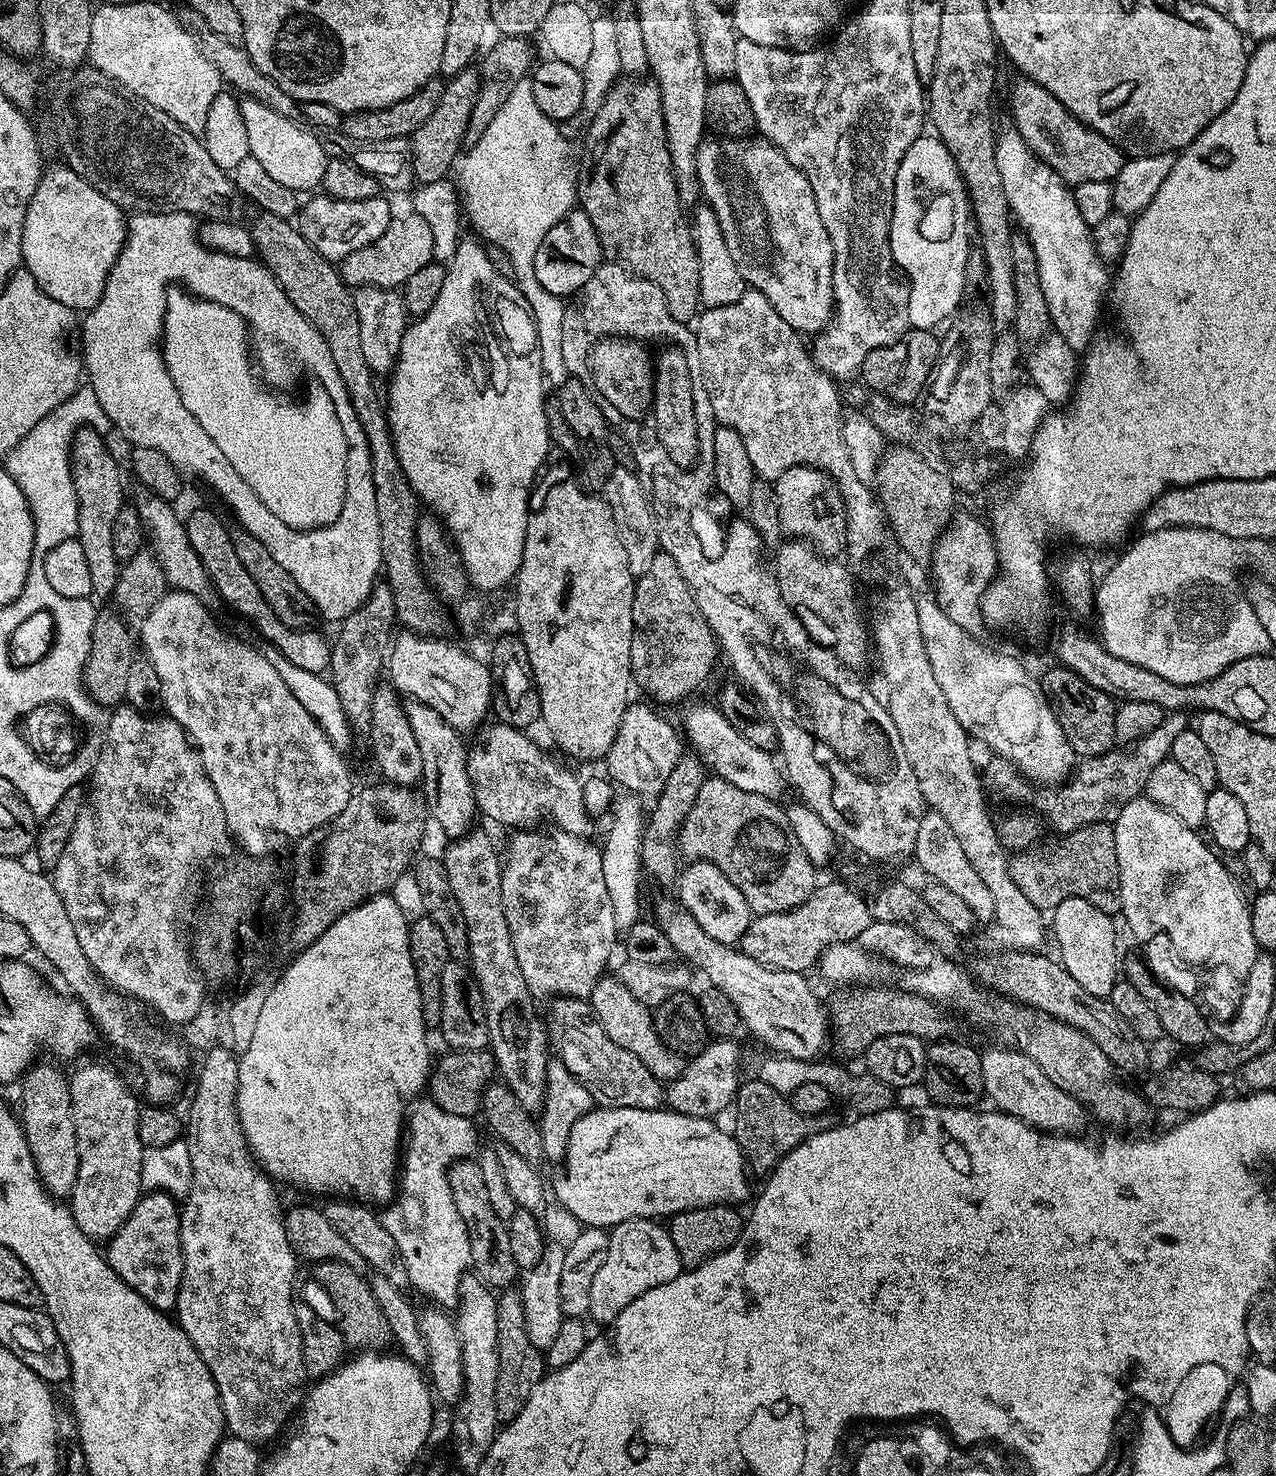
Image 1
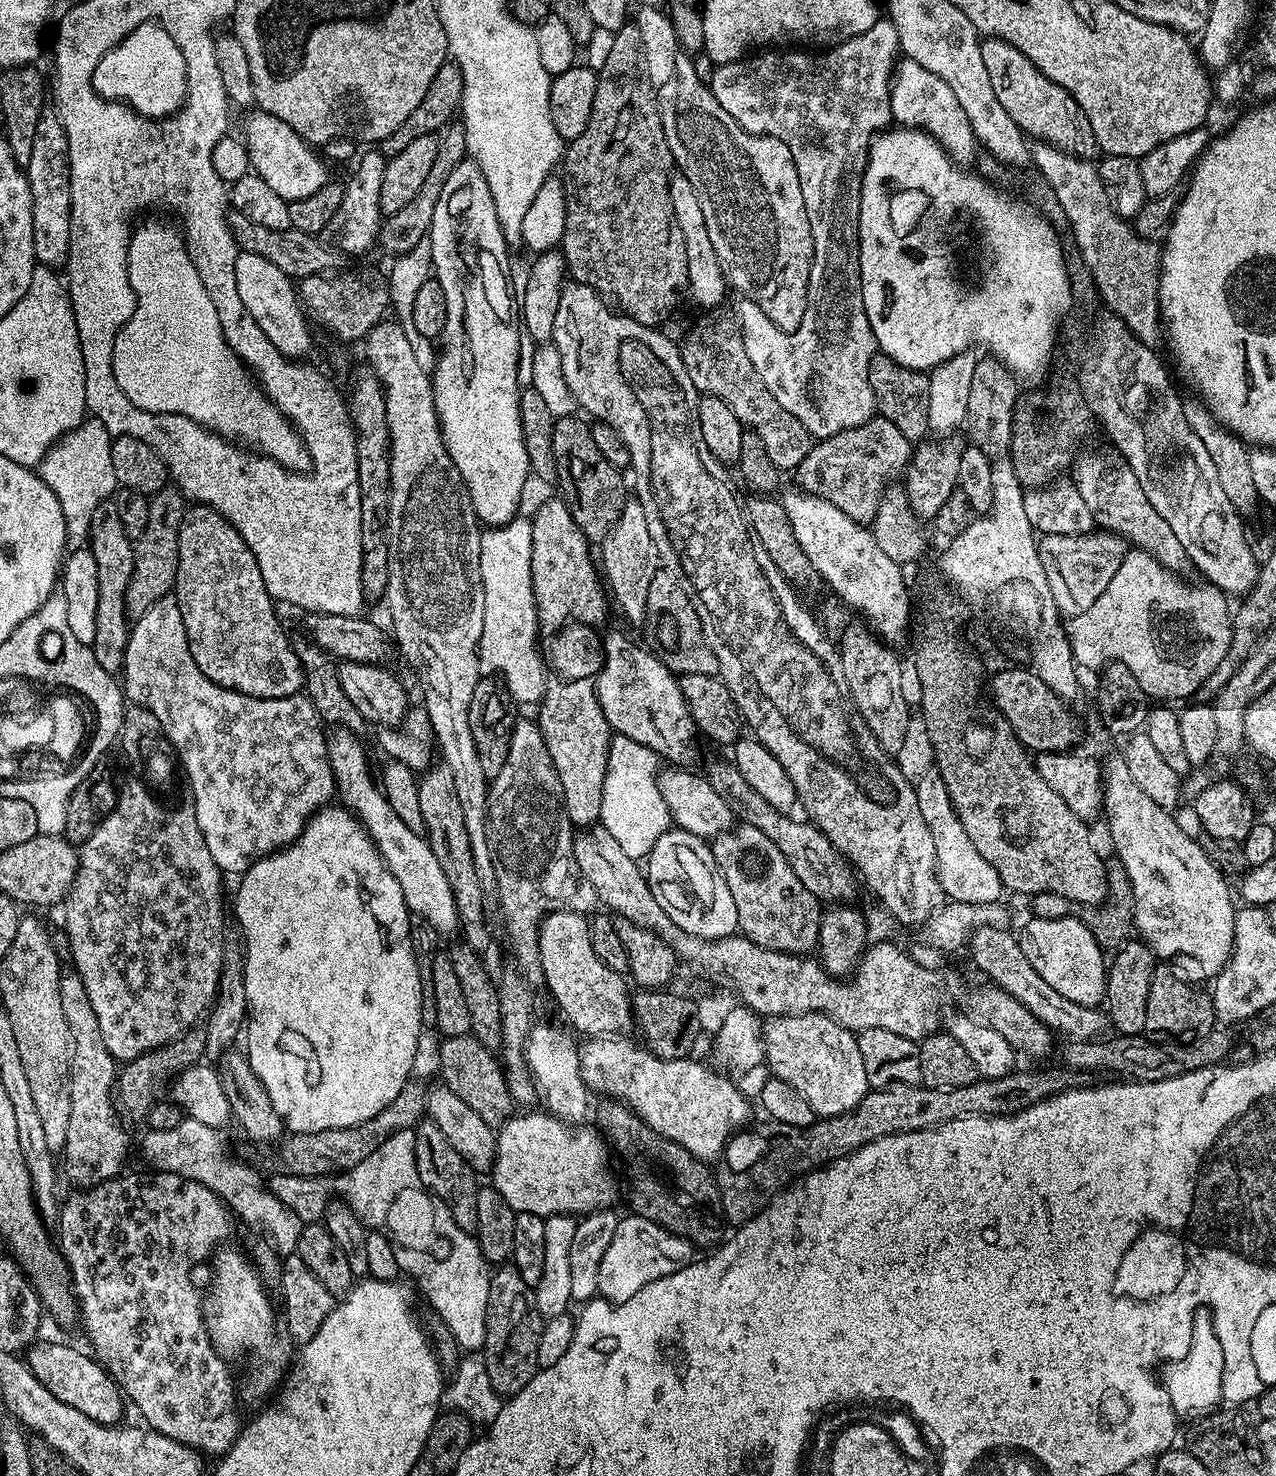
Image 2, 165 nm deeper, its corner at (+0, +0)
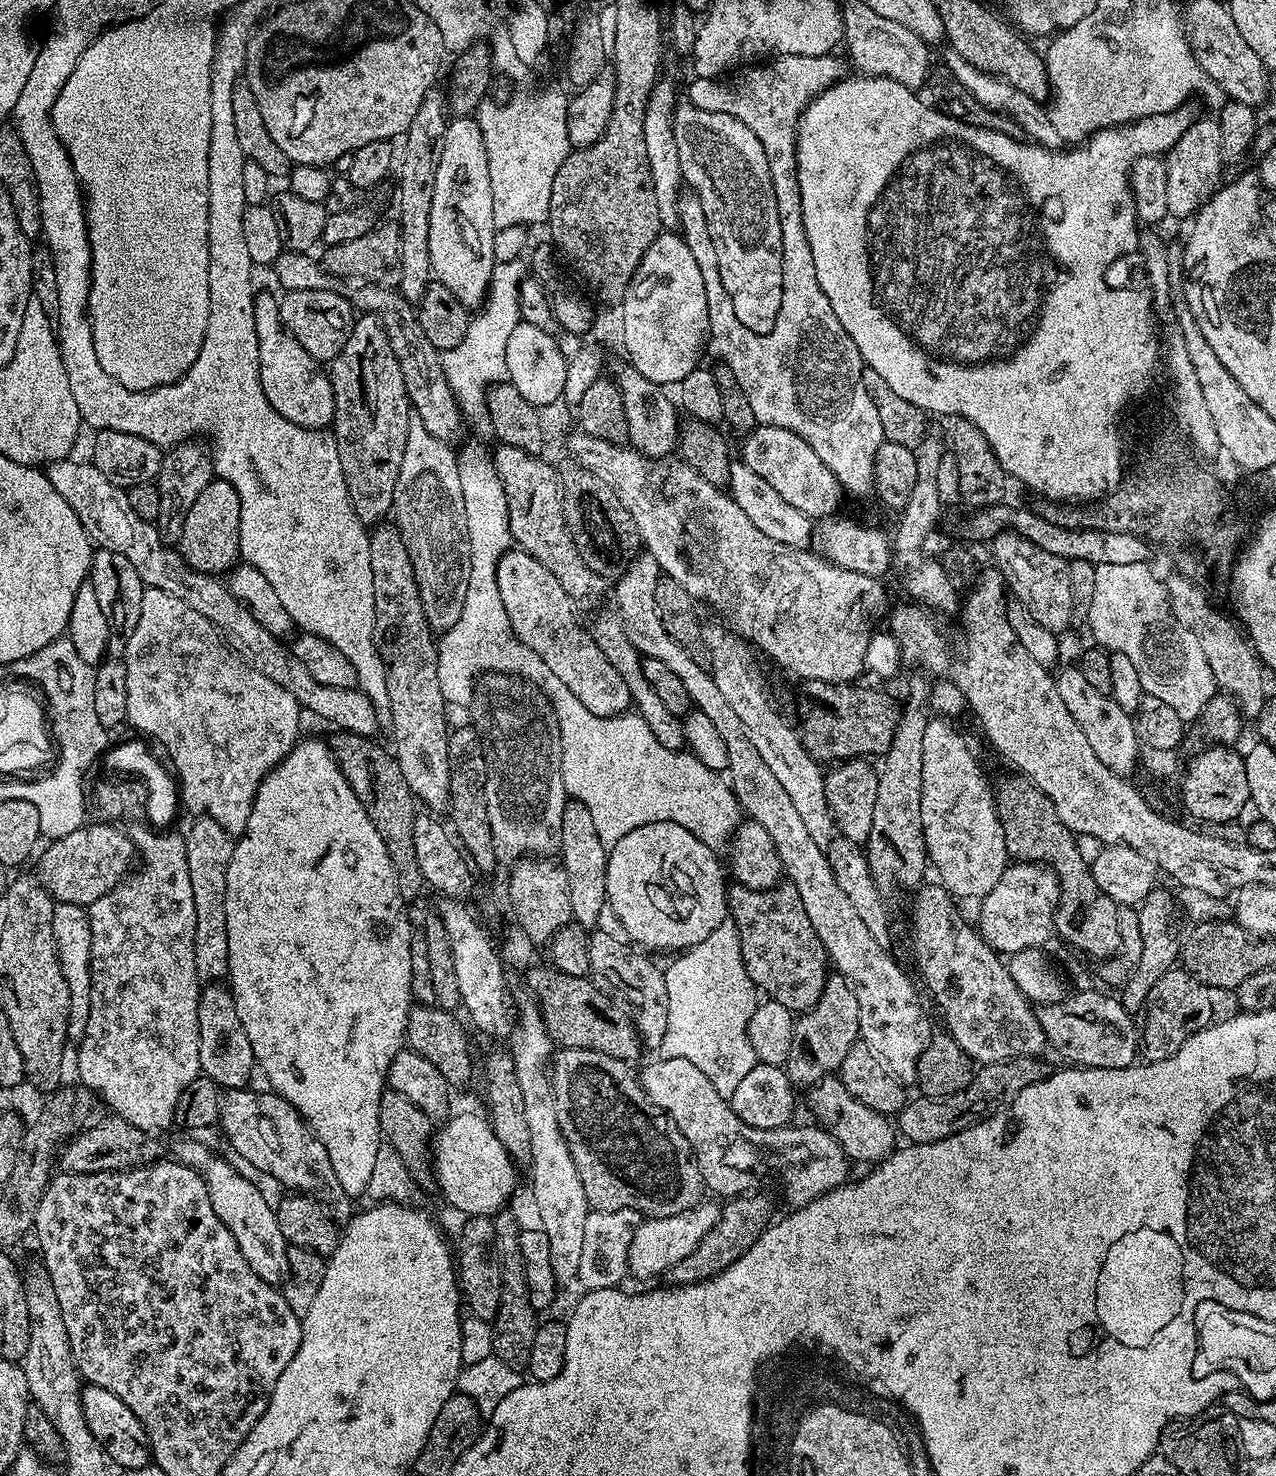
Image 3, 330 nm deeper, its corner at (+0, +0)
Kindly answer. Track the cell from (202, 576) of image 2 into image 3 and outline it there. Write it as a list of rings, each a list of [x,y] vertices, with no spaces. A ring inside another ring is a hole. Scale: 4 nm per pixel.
[[[214,478],[206,490],[198,494],[194,506],[190,506],[190,514],[186,514],[178,551],[190,567],[207,574],[227,573],[241,559],[240,499],[238,490],[234,490],[230,482]]]

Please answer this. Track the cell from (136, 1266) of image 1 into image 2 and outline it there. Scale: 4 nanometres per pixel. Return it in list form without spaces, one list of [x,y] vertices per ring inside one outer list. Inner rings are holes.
[[[153,1171],[151,1173],[152,1176],[128,1175],[129,1174],[121,1174],[114,1180],[107,1180],[101,1184],[94,1184],[91,1188],[73,1191],[73,1196],[70,1197],[69,1200],[65,1202],[65,1204],[63,1201],[63,1203],[59,1205],[58,1225],[60,1224],[60,1240],[58,1236],[58,1248],[67,1263],[68,1271],[72,1278],[72,1287],[76,1293],[76,1298],[78,1301],[78,1320],[81,1325],[84,1323],[84,1332],[86,1335],[88,1335],[89,1342],[92,1343],[92,1349],[90,1349],[91,1355],[96,1361],[98,1361],[98,1363],[100,1363],[102,1367],[104,1367],[104,1369],[107,1370],[109,1376],[111,1376],[112,1379],[116,1381],[116,1385],[120,1387],[121,1393],[123,1393],[123,1395],[130,1401],[131,1407],[133,1404],[133,1406],[136,1407],[138,1411],[140,1411],[140,1416],[142,1419],[144,1419],[143,1423],[147,1425],[147,1427],[152,1428],[158,1434],[166,1434],[166,1438],[174,1438],[174,1442],[182,1442],[186,1446],[195,1448],[196,1451],[201,1454],[207,1454],[209,1457],[211,1457],[210,1455],[217,1455],[216,1457],[219,1457],[221,1454],[227,1453],[228,1449],[232,1447],[232,1443],[236,1441],[236,1438],[239,1436],[242,1427],[242,1419],[240,1420],[239,1412],[241,1409],[238,1407],[238,1384],[235,1379],[232,1381],[232,1372],[227,1368],[229,1365],[226,1363],[225,1357],[221,1355],[221,1353],[217,1352],[216,1347],[214,1347],[212,1344],[212,1339],[208,1333],[208,1325],[206,1323],[206,1308],[202,1303],[202,1292],[200,1296],[200,1284],[198,1281],[196,1281],[196,1271],[199,1270],[200,1263],[202,1263],[208,1255],[209,1259],[209,1257],[211,1257],[213,1253],[217,1251],[218,1245],[216,1245],[216,1243],[218,1243],[219,1240],[224,1240],[227,1238],[228,1231],[230,1231],[232,1228],[232,1220],[230,1217],[228,1217],[228,1212],[226,1209],[224,1209],[223,1202],[220,1201],[223,1199],[221,1199],[217,1193],[211,1192],[211,1190],[209,1190],[205,1184],[199,1184],[193,1180],[187,1180],[181,1176],[175,1176],[175,1174],[172,1172]]]

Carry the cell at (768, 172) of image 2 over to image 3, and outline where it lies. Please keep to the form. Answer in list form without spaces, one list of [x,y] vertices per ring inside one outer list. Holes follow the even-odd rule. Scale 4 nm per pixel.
[[[687,102],[677,103],[672,118],[672,129],[674,130],[674,142],[678,142],[678,162],[682,166],[683,183],[687,187],[688,184],[692,187],[689,189],[702,204],[702,214],[706,214],[706,226],[710,230],[710,240],[716,255],[718,274],[722,278],[722,286],[726,286],[726,294],[730,294],[734,314],[738,318],[738,322],[742,322],[742,326],[746,326],[746,330],[759,336],[770,334],[774,330],[776,319],[782,310],[782,226],[780,225],[778,206],[774,202],[774,186],[770,182],[770,162],[766,158],[766,150],[762,150],[762,142],[758,142],[758,134],[754,134],[754,130],[750,130],[750,126],[738,122],[738,118],[734,118],[730,114],[702,110]]]

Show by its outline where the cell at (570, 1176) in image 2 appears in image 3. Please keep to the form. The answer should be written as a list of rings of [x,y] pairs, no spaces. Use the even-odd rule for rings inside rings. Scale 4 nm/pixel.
[[[460,1112],[443,1121],[430,1144],[434,1165],[434,1184],[440,1187],[444,1200],[453,1204],[465,1217],[495,1217],[505,1207],[516,1188],[517,1165],[513,1164],[506,1146],[498,1142],[491,1124],[483,1115]]]

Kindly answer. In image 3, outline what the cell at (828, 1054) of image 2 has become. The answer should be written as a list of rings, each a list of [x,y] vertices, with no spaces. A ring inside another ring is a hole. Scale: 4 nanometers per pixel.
[[[835,1075],[824,1077],[807,1092],[808,1108],[816,1115],[815,1123],[829,1132],[838,1146],[842,1146],[849,1161],[861,1160],[867,1166],[875,1166],[892,1155],[898,1144],[898,1132],[893,1121],[891,1124],[885,1113],[870,1110],[870,1106],[858,1102],[858,1098],[854,1098]]]

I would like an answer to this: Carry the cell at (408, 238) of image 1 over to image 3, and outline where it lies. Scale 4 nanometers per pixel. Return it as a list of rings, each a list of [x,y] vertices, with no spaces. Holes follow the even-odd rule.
[[[327,288],[326,290],[294,290],[285,291],[279,297],[280,313],[284,328],[294,337],[315,360],[331,362],[346,346],[346,338],[350,338],[354,323],[354,305],[347,295]]]

